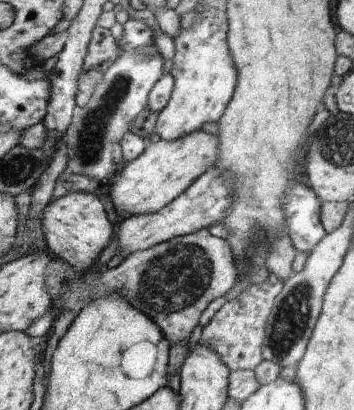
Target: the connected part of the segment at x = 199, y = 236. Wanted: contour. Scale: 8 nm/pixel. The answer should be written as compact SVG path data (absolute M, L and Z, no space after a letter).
M201 229L182 237L175 237L154 247L129 254L126 261L123 261L115 268L108 268L106 271L87 273L80 276L76 283L70 287L70 295L64 301L63 309L66 311L80 311L86 305L96 299L108 297L110 293L116 293L118 297L124 295L126 301L142 311L146 317L162 330L164 337L170 341L170 345L176 345L184 339L189 339L192 330L199 324L202 311L208 307L213 299L226 295L237 278L237 265L234 263L234 253L228 241L215 237L208 232L208 229Z

